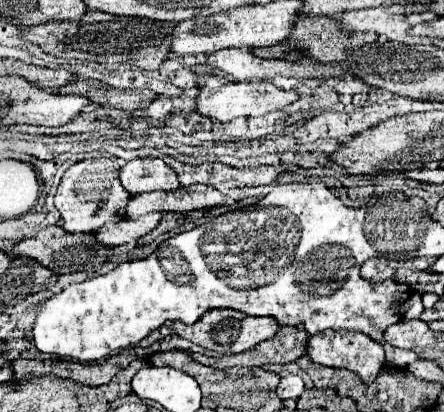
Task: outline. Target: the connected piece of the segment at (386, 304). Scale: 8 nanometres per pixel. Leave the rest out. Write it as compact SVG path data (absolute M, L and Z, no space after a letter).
M276 182L274 190L258 202L260 206L280 206L280 210L284 210L284 214L296 222L296 230L300 230L300 242L296 242L296 254L292 254L292 262L288 262L288 266L284 266L284 270L280 270L280 274L276 274L268 286L256 286L256 290L232 290L232 286L224 286L224 282L212 274L210 266L210 222L208 234L204 234L204 224L200 224L188 232L180 232L174 238L164 240L156 252L144 260L124 262L106 276L96 276L92 280L72 284L46 300L32 330L36 348L46 354L58 354L80 360L82 364L92 364L94 360L110 356L108 352L112 350L122 350L140 342L148 332L160 328L166 320L194 324L206 310L232 308L248 316L274 316L280 326L302 324L308 334L320 334L324 330L362 332L384 346L390 364L404 360L404 352L384 340L384 330L400 320L400 304L410 297L410 288L395 280L370 282L360 276L362 262L358 260L368 260L368 238L372 238L372 210L368 210L368 204L360 208L348 208L340 202L338 196L332 194L330 188L326 188L324 182Z

